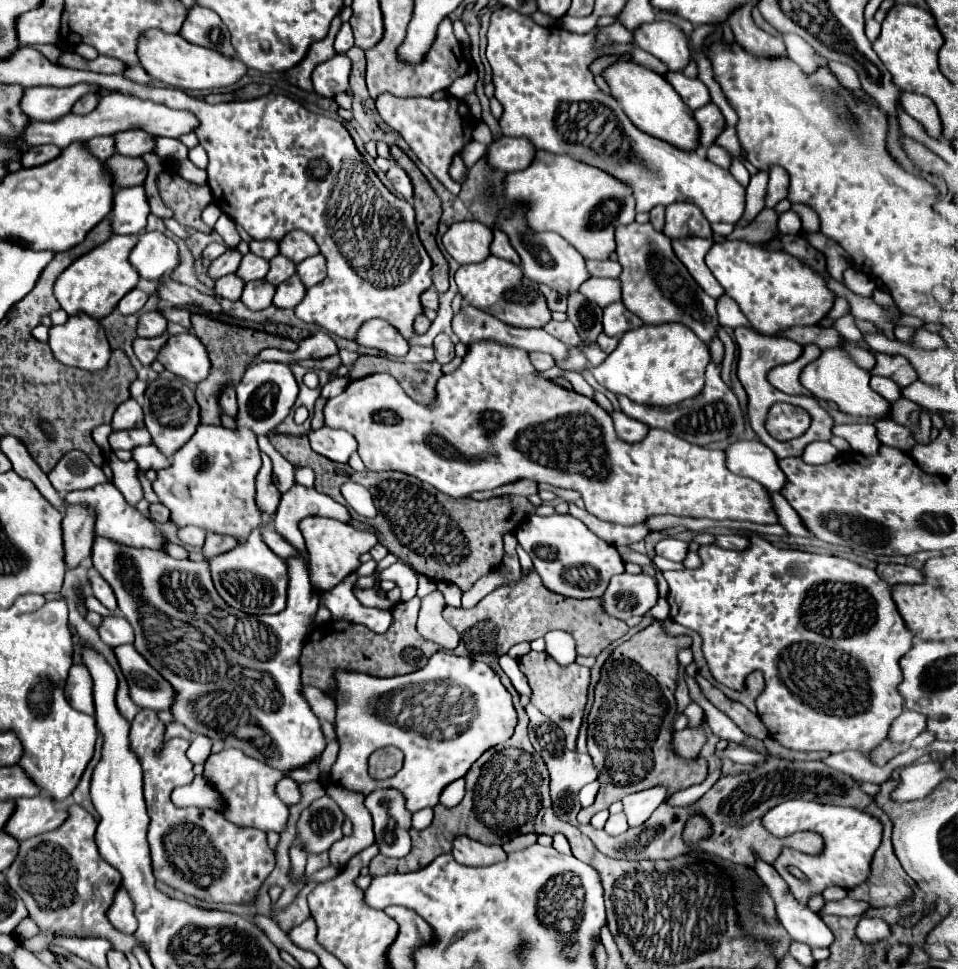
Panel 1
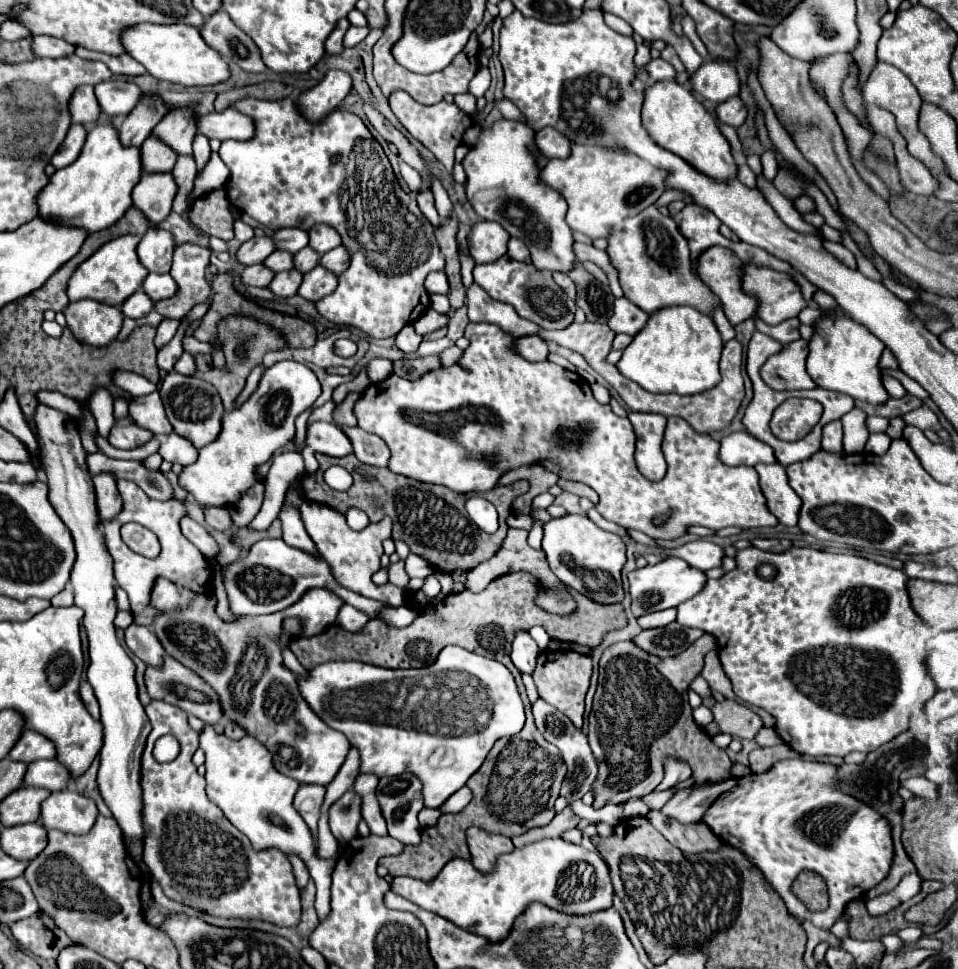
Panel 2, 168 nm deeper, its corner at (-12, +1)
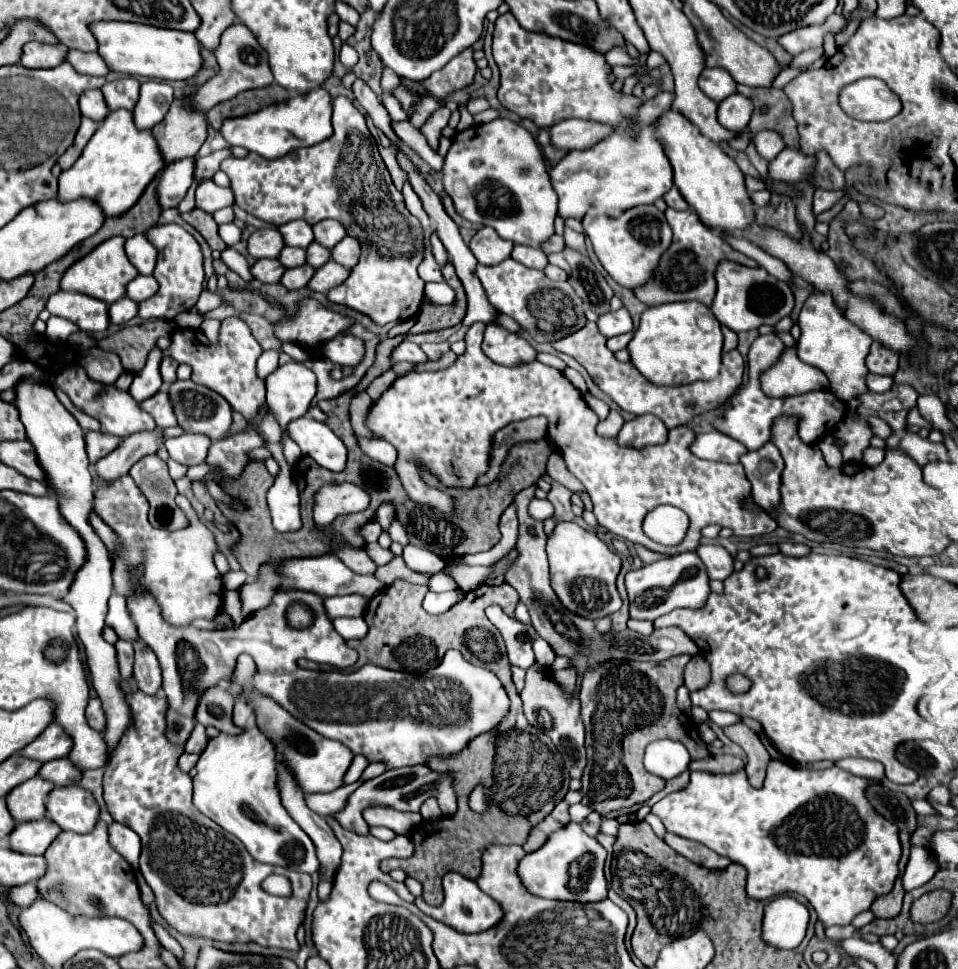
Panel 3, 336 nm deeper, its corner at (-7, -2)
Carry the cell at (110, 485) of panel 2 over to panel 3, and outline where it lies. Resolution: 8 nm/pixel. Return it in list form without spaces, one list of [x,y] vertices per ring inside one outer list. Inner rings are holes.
[[[144,430],[126,436],[120,446],[104,456],[100,462],[94,464],[94,470],[100,478],[106,482],[112,482],[114,478],[128,474],[128,470],[138,462],[142,456],[156,454],[164,446],[164,432],[162,430]]]

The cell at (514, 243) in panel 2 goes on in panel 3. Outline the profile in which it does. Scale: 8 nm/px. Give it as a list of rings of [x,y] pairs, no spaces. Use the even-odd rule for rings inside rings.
[[[520,244],[514,246],[512,258],[516,262],[522,262],[528,268],[538,268],[538,270],[544,270],[546,264],[548,264],[548,258],[546,258],[546,254],[542,250],[530,248],[530,246],[520,246]]]

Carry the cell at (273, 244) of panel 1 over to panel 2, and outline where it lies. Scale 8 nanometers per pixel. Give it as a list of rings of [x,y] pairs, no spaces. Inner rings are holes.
[[[295,227],[277,229],[277,231],[273,233],[273,243],[275,243],[275,247],[281,249],[281,251],[297,253],[299,249],[303,249],[303,247],[309,243],[309,235],[307,235],[307,231],[295,229]]]

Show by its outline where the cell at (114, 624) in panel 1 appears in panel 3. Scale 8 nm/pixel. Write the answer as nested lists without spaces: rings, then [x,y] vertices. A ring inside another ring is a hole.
[[[138,640],[134,642],[134,650],[136,650],[136,662],[134,662],[134,680],[138,684],[138,688],[144,694],[158,694],[160,684],[162,684],[162,672],[160,672],[160,664],[158,658],[152,650],[148,650],[148,646]]]

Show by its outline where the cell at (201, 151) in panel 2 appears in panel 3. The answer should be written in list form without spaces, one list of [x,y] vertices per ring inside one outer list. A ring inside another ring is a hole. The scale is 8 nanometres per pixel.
[[[206,180],[198,186],[196,190],[196,208],[212,214],[224,206],[232,206],[234,204],[234,196],[230,190],[216,186],[214,182]]]

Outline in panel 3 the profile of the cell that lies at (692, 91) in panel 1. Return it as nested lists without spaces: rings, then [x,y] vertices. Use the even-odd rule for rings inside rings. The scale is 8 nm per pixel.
[[[706,68],[700,74],[698,86],[708,98],[712,98],[716,102],[722,102],[724,98],[728,98],[730,94],[736,92],[736,82],[732,82],[732,76],[720,68]]]

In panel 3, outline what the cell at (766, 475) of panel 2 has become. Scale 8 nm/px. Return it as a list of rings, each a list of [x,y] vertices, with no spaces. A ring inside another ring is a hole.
[[[768,442],[756,452],[746,452],[740,458],[740,464],[744,466],[746,478],[752,484],[752,498],[756,504],[760,504],[768,514],[780,504],[780,474],[784,468],[784,460],[780,456],[780,450]]]

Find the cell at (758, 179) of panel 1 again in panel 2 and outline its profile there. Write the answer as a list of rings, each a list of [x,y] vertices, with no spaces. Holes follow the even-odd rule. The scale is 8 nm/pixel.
[[[767,151],[767,153],[763,153],[761,155],[761,165],[763,165],[763,175],[767,177],[767,179],[775,179],[777,177],[777,161],[775,161],[775,155],[771,153],[771,151]]]

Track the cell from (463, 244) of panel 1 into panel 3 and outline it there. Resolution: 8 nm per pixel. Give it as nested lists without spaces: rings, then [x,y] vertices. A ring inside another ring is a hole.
[[[492,228],[478,230],[470,242],[470,250],[480,264],[500,264],[502,260],[510,258],[512,248],[514,242],[502,240]]]

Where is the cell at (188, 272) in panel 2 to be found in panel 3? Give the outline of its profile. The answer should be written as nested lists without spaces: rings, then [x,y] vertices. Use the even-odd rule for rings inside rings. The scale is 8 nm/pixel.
[[[158,224],[144,232],[144,236],[154,244],[158,250],[158,262],[154,268],[154,278],[158,280],[158,292],[146,302],[138,304],[138,316],[144,320],[150,318],[164,318],[172,320],[178,312],[190,310],[202,288],[204,288],[204,268],[202,268],[202,250],[200,244],[178,224]]]

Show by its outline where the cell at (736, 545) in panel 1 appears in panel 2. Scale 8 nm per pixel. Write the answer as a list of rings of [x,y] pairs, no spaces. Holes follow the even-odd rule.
[[[753,539],[751,545],[757,549],[763,549],[763,551],[781,553],[781,551],[787,551],[791,547],[791,541],[787,541],[787,539]]]

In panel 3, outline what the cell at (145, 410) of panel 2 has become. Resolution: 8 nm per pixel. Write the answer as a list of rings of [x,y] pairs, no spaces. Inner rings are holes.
[[[164,386],[164,390],[160,390],[158,394],[154,394],[152,398],[144,400],[140,404],[148,414],[154,416],[156,426],[158,428],[168,428],[168,426],[178,426],[174,410],[172,410],[172,402],[168,398],[168,386]]]

